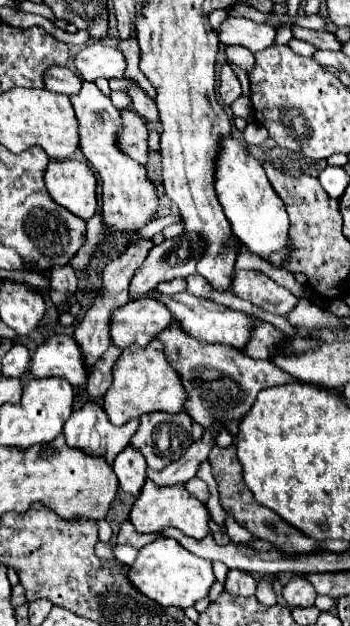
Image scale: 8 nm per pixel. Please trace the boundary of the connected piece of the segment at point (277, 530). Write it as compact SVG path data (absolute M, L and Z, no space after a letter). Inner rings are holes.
M215 445L213 451L209 453L209 463L213 467L213 477L215 477L217 485L219 485L221 505L227 509L227 513L231 513L235 517L235 521L239 525L249 529L257 539L263 539L263 541L269 541L269 543L277 545L285 553L311 553L311 551L315 551L319 541L305 537L301 531L297 531L295 527L285 523L275 511L271 511L269 507L255 501L253 493L249 491L249 487L243 481L243 467L241 467L241 463L237 459L235 445L231 445L231 447Z

